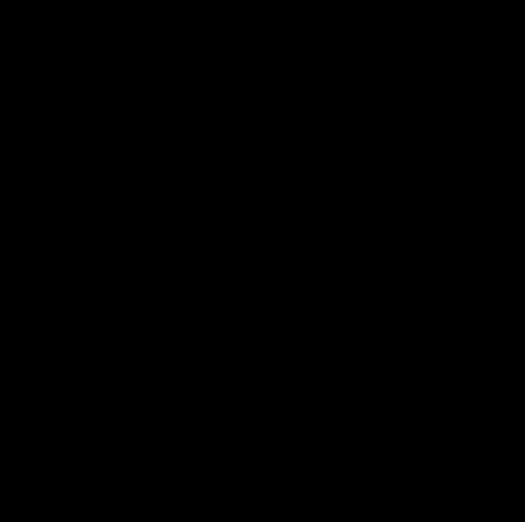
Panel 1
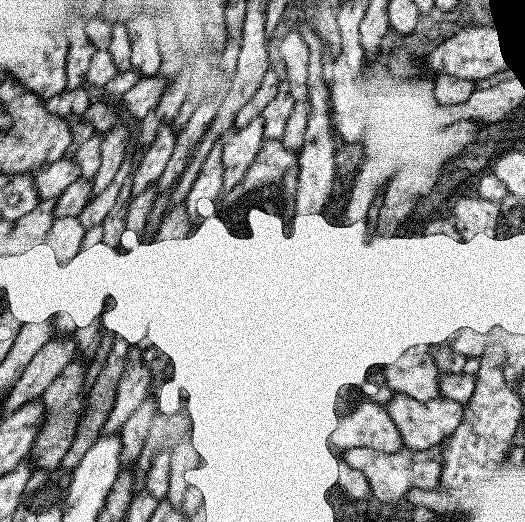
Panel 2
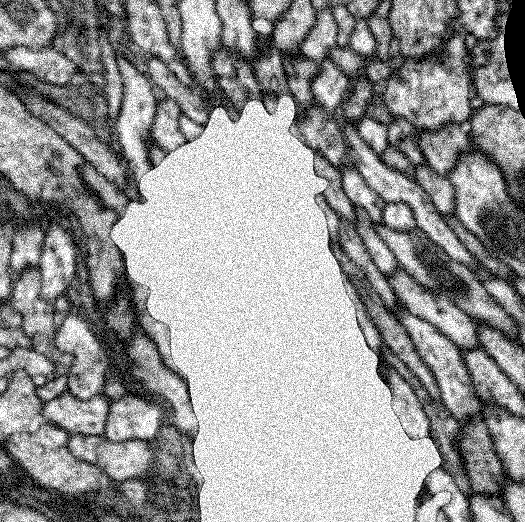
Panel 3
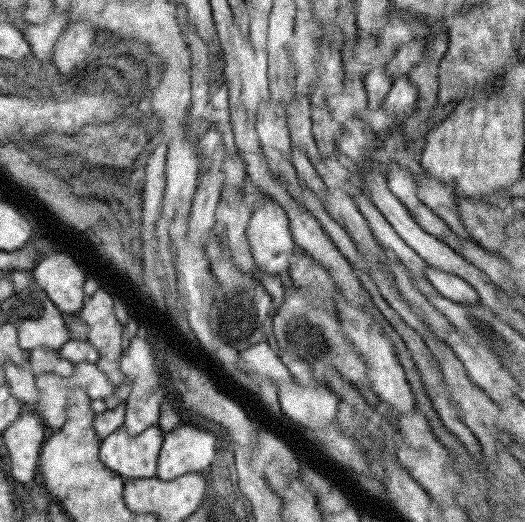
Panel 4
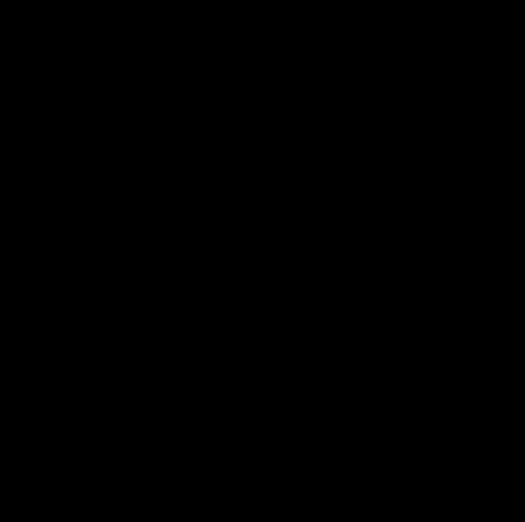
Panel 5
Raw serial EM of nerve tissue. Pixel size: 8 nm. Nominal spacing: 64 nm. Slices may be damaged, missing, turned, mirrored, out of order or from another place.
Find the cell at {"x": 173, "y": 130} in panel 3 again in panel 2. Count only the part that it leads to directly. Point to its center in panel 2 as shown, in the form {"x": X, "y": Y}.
{"x": 278, "y": 110}

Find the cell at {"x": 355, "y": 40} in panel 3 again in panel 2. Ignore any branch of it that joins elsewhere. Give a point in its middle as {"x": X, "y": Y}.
{"x": 102, "y": 70}

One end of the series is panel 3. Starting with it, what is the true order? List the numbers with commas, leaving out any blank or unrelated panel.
3, 4, 2

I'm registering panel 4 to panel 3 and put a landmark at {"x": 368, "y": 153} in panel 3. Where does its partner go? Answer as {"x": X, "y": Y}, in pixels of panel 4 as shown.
{"x": 401, "y": 210}

